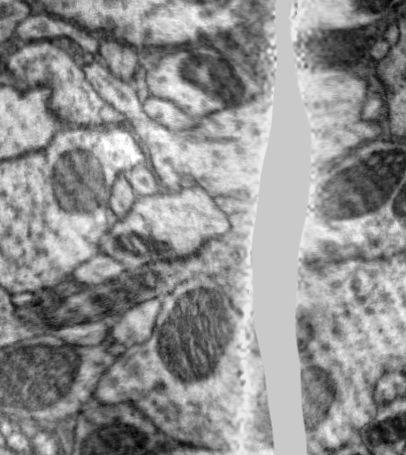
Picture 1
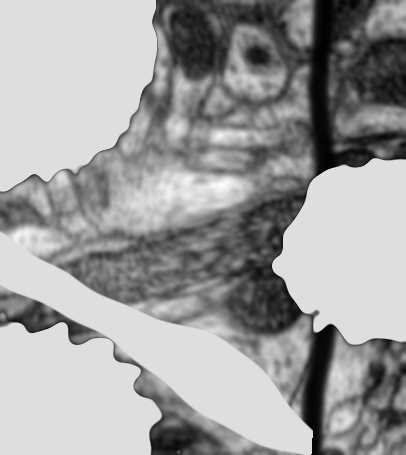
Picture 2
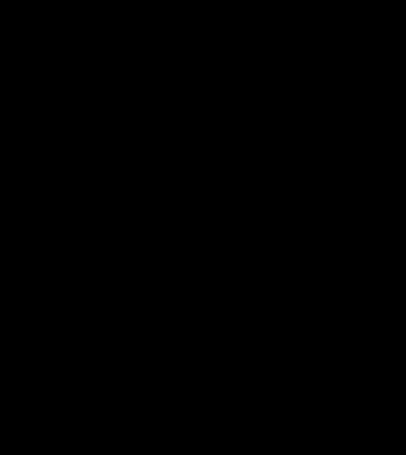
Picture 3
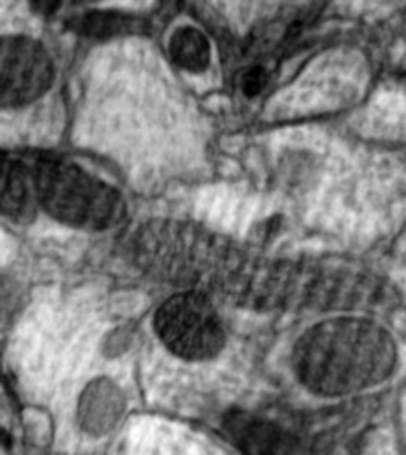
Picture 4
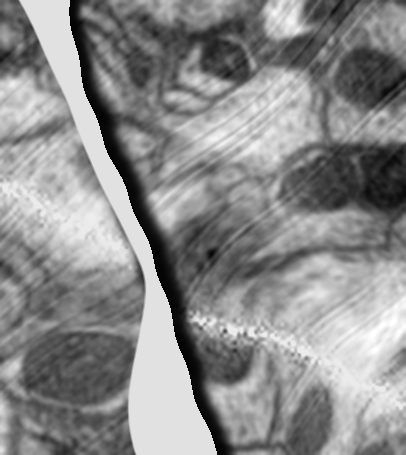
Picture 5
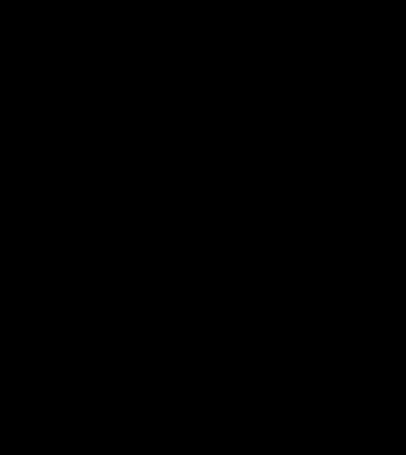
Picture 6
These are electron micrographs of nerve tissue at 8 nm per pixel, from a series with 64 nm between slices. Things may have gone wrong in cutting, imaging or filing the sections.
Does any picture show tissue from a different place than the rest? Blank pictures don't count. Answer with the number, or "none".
none

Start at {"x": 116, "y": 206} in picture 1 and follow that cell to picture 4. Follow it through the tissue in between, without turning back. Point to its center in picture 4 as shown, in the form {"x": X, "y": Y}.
{"x": 253, "y": 163}

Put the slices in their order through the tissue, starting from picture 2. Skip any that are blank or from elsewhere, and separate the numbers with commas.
2, 4, 5, 1

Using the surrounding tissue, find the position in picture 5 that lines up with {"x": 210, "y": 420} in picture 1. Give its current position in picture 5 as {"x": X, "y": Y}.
{"x": 249, "y": 421}

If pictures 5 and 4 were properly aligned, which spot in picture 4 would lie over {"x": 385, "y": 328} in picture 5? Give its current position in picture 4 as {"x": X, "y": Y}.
{"x": 40, "y": 355}

